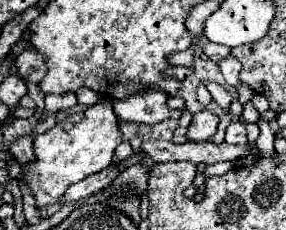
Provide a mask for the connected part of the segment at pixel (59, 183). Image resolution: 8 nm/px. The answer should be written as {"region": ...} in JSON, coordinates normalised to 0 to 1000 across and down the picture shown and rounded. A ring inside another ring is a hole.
{"region":[[[357,430],[350,448],[238,500],[238,526],[196,535],[175,570],[119,596],[119,665],[126,700],[112,717],[77,717],[77,770],[98,787],[119,865],[133,874],[133,900],[154,900],[168,883],[196,883],[196,839],[175,839],[189,822],[217,830],[245,804],[287,787],[294,770],[343,752],[350,735],[371,735],[399,709],[399,648],[427,622],[427,578],[413,543],[413,509],[399,500],[392,448],[378,430]]]}

